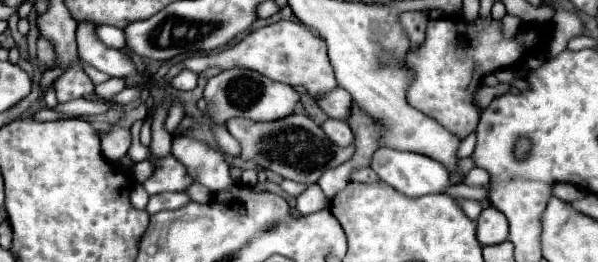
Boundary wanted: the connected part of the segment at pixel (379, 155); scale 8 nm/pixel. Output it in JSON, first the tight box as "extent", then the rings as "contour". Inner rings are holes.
{"extent":[370,147,452,197],"contour":[[[380,147],[370,161],[370,167],[376,171],[376,175],[380,175],[380,179],[384,183],[388,183],[390,187],[394,187],[398,193],[406,195],[406,197],[422,197],[422,195],[430,195],[430,193],[446,193],[452,187],[450,175],[448,171],[442,167],[442,163],[424,157],[420,153],[410,153],[410,151],[398,151],[398,149],[388,149],[388,147]]]}

